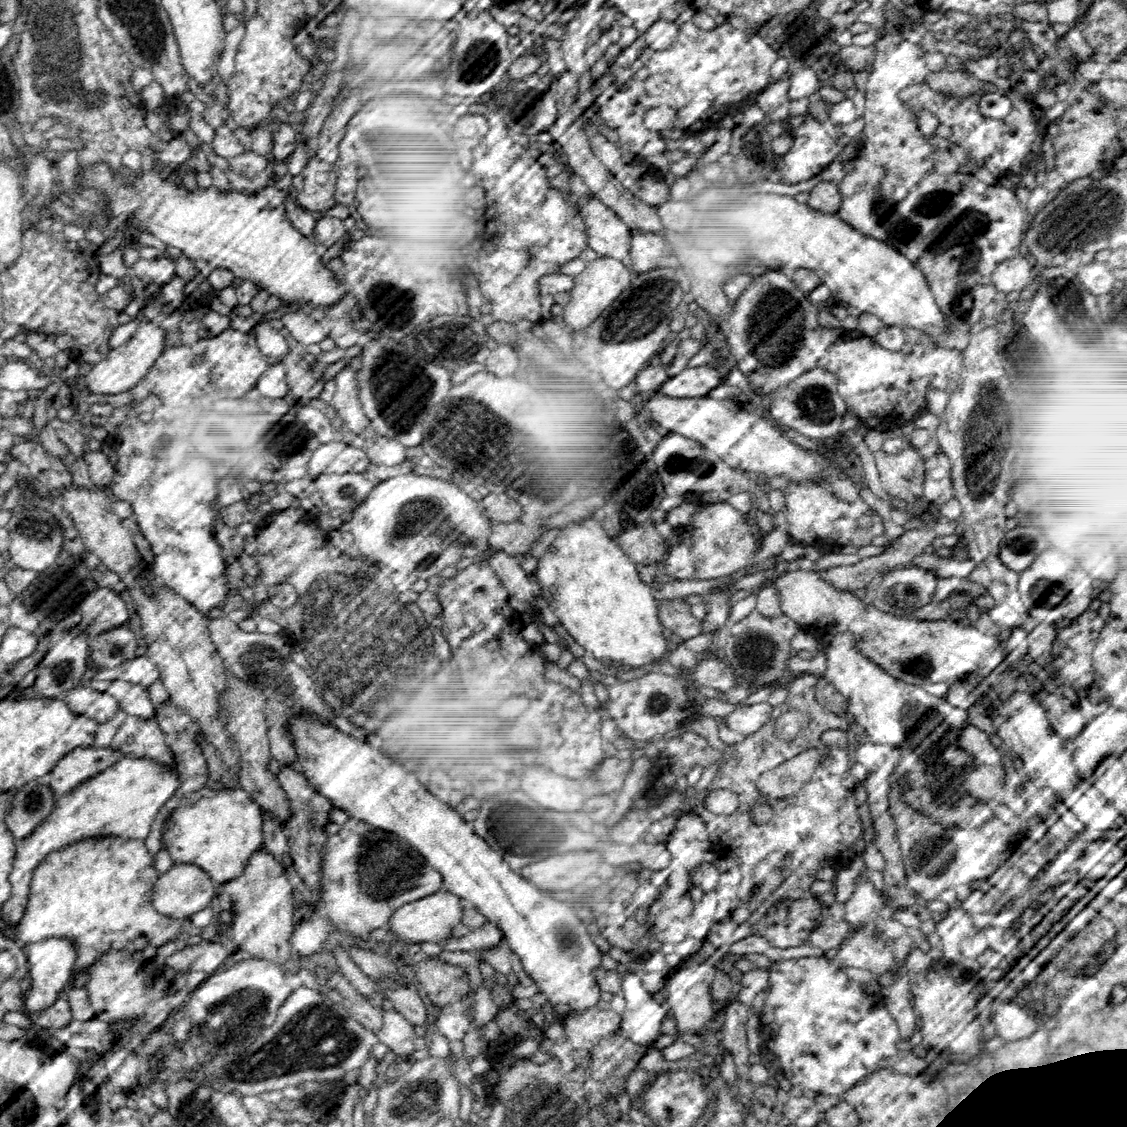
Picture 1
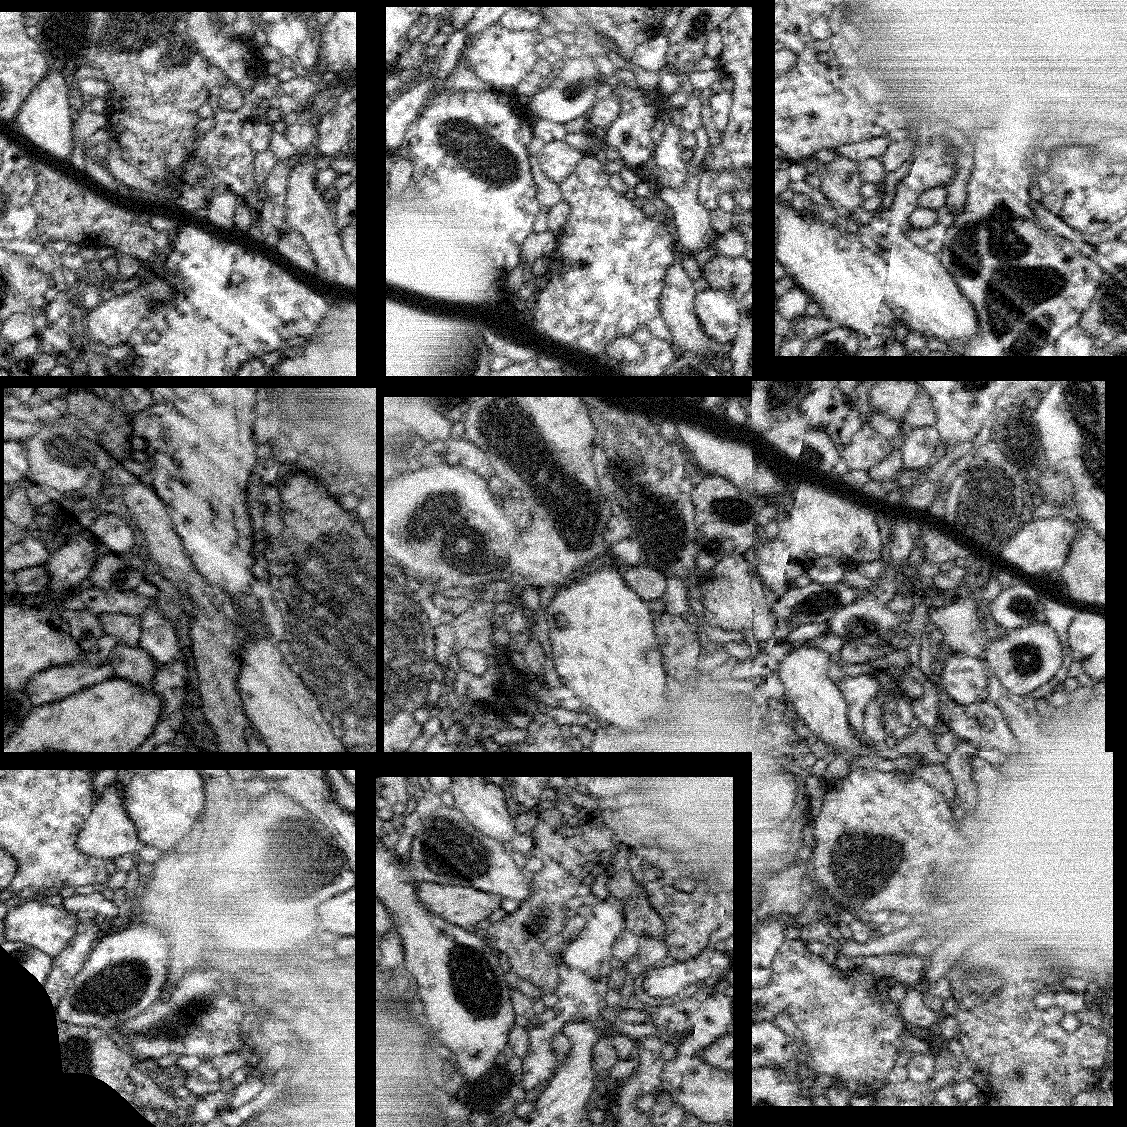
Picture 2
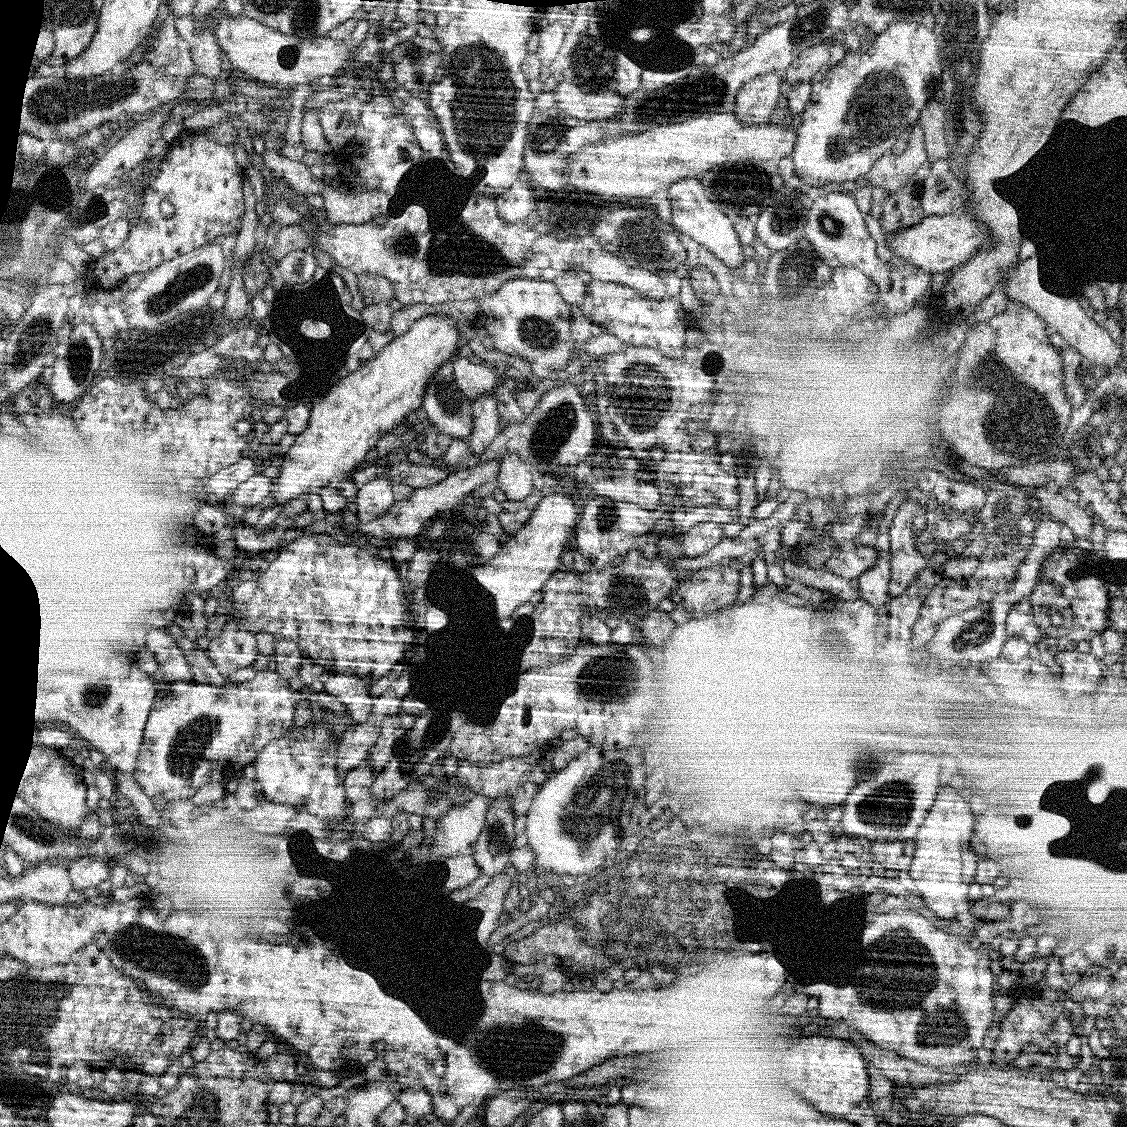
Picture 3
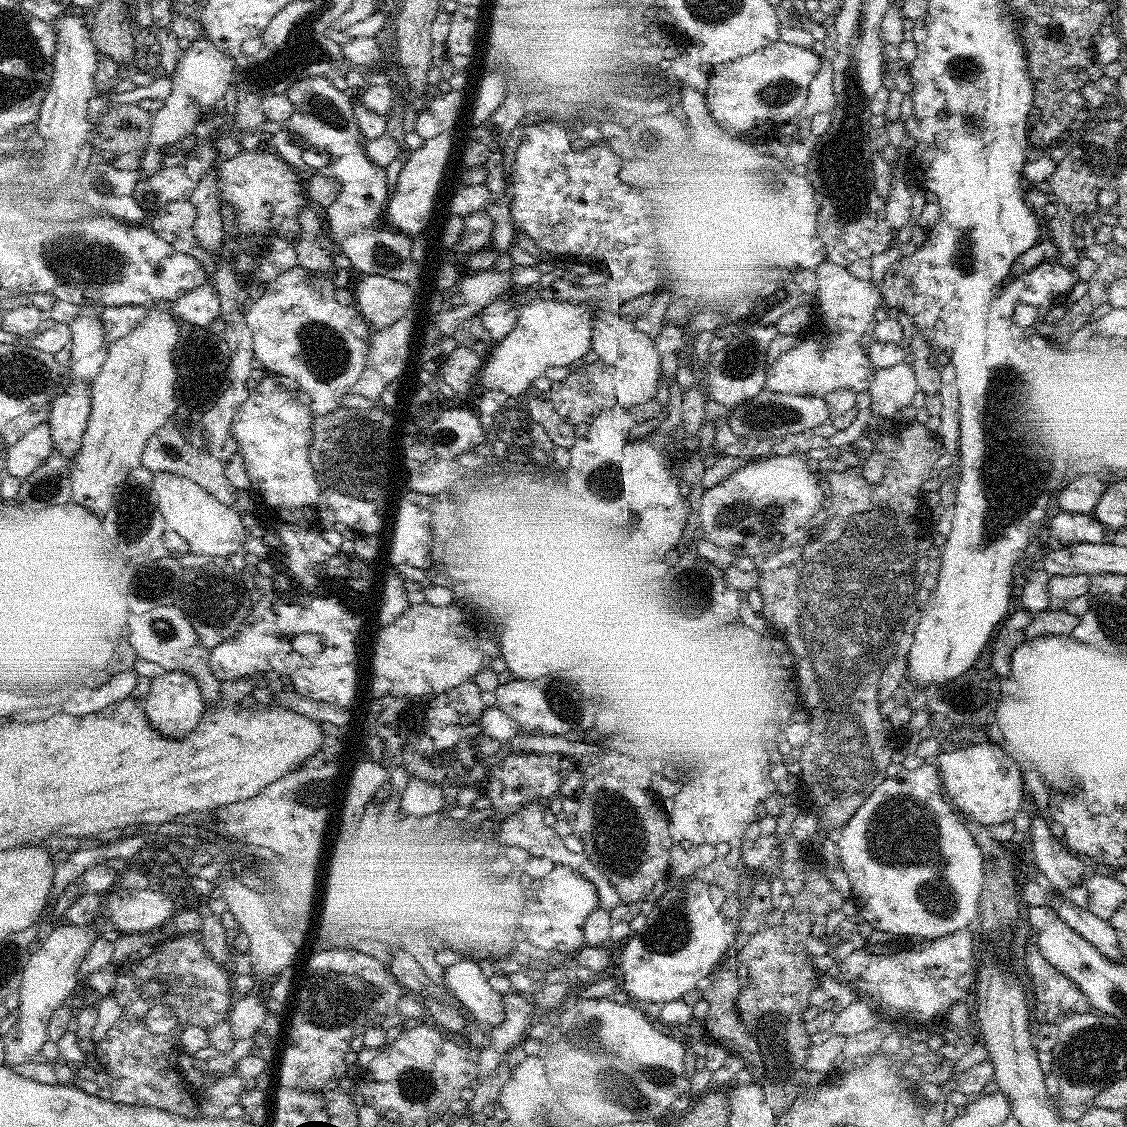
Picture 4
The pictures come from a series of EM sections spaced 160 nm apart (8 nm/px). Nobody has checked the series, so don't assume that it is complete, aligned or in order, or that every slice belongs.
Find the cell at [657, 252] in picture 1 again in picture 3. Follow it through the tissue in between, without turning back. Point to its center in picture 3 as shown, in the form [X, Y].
[374, 499]

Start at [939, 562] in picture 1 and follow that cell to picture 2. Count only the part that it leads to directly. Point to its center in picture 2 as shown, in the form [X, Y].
[960, 621]

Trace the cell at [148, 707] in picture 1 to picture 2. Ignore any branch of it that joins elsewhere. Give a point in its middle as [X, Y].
[127, 629]

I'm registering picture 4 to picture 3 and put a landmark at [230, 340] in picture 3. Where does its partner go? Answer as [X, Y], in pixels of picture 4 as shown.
[373, 49]

